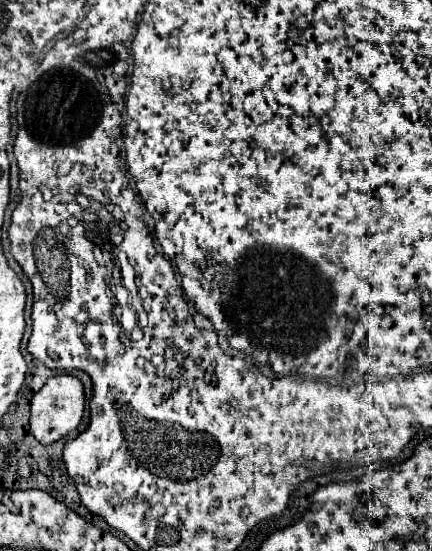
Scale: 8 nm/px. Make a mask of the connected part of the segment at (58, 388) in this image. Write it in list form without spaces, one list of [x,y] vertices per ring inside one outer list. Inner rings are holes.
[[[58,374],[48,378],[48,382],[42,386],[40,392],[34,394],[32,398],[32,408],[30,408],[30,430],[36,436],[40,444],[52,444],[72,430],[78,428],[82,422],[84,414],[84,386],[76,376],[70,374]]]

